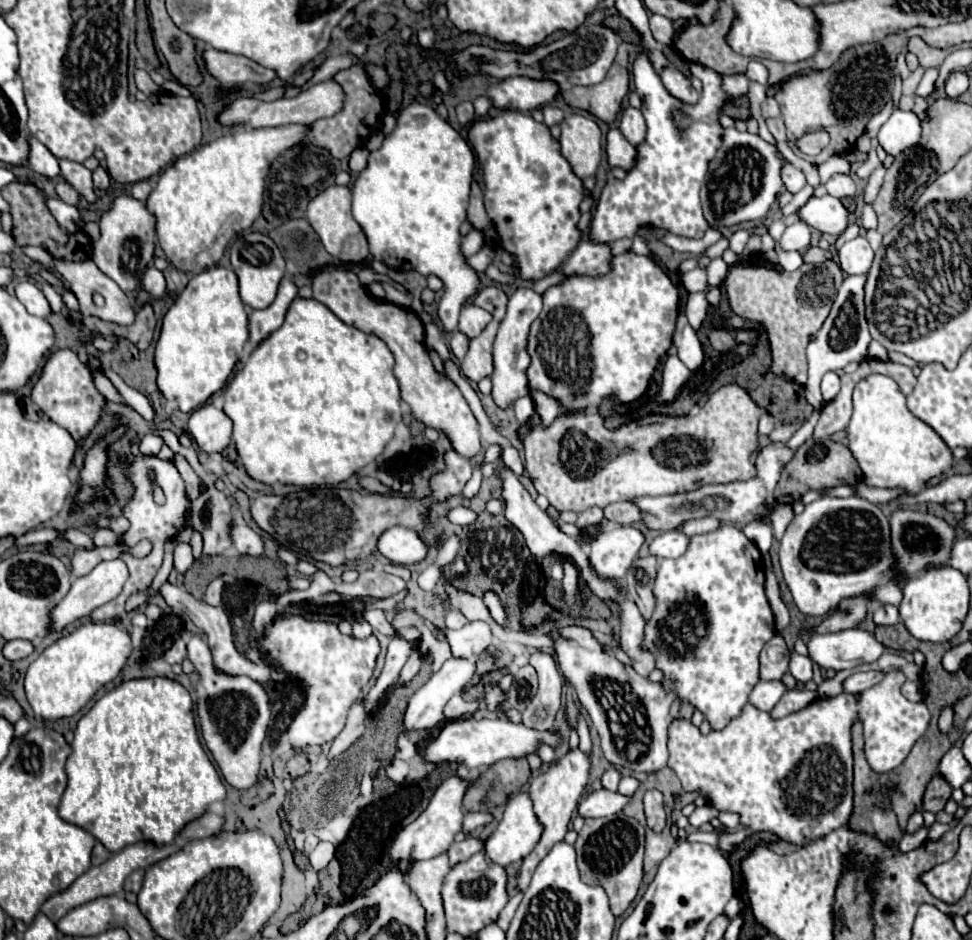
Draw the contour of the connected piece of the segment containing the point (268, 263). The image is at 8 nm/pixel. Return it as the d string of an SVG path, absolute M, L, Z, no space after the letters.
M244 233L240 235L232 245L230 245L230 263L234 273L238 275L238 285L240 285L240 297L244 305L252 309L266 309L278 291L278 285L284 277L284 259L278 249L278 245L262 233Z

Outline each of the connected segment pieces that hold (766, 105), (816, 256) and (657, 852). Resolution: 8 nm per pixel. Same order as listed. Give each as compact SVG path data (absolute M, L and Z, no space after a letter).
M766 97L762 103L762 117L780 117L780 107L774 97Z
M810 247L804 255L804 263L822 263L822 261L826 261L826 259L832 259L832 255L830 255L830 251L824 251L824 249L820 249L820 247Z
M646 827L646 855L644 855L644 881L640 885L640 893L646 891L650 885L650 879L654 879L654 871L658 869L658 863L670 853L674 845L674 837L670 835L670 829L664 829L662 833L654 833L650 827Z

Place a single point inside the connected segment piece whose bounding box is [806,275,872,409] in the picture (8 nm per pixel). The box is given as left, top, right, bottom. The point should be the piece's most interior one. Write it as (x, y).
(844, 337)

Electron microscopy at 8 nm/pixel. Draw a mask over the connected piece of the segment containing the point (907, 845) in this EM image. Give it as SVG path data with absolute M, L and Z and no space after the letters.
M923 825L918 833L910 834L906 832L902 837L902 841L899 841L898 849L900 849L902 853L906 853L906 851L912 851L912 849L920 847L920 845L928 839L928 830L929 829Z

